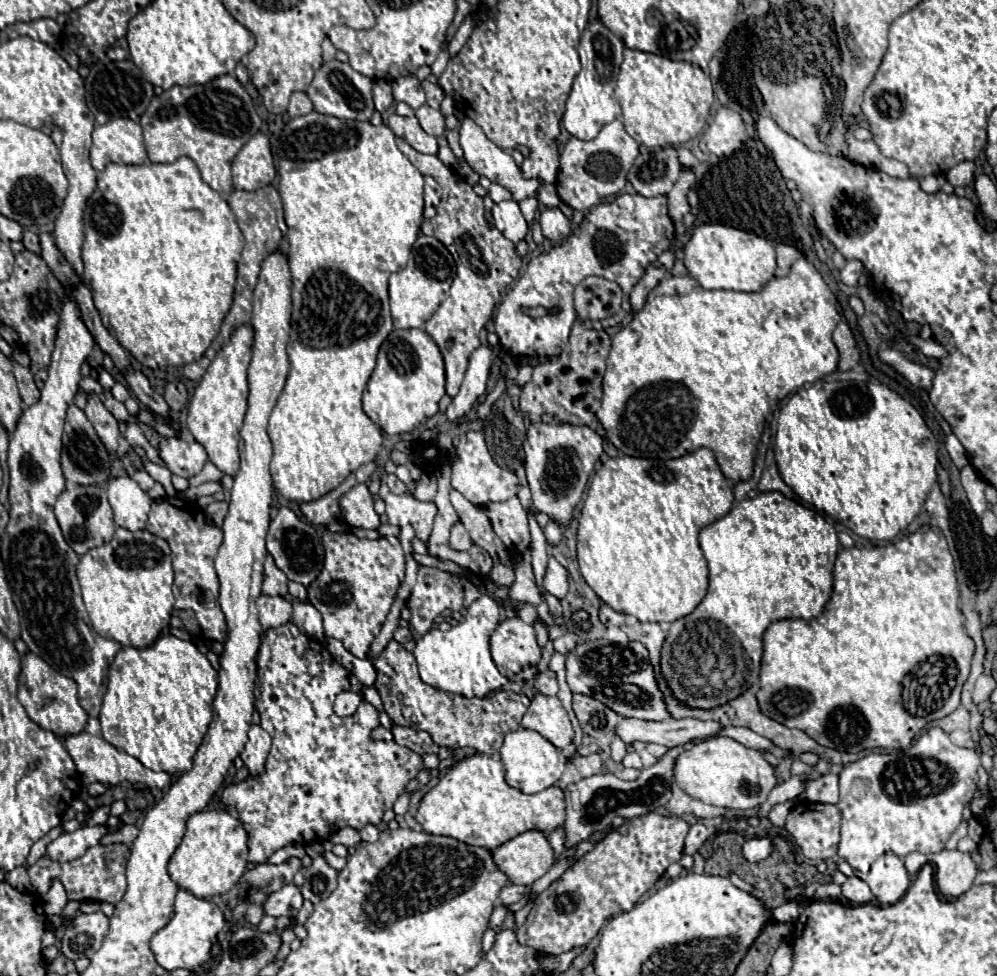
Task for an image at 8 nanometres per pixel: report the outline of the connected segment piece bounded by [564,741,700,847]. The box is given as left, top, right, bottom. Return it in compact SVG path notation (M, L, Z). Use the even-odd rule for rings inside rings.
M690 741L686 745L672 747L652 767L644 767L636 781L622 781L616 775L608 773L608 775L592 775L578 783L568 785L564 791L564 795L566 795L566 823L564 823L566 847L572 847L572 845L588 839L590 833L604 829L616 815L620 815L624 819L632 819L632 817L640 817L640 815L646 815L650 811L664 807L672 797L672 785L676 785L676 777L674 777L676 757L684 749L692 749L692 745L698 745L698 743L700 741Z

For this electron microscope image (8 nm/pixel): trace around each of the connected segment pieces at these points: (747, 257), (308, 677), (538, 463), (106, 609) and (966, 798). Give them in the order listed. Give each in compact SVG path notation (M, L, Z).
M708 223L694 229L684 247L684 265L688 273L704 289L732 289L732 291L762 291L776 271L774 245L754 233L734 227Z
M288 623L280 629L270 629L262 635L262 643L260 643L260 649L258 649L258 655L256 655L256 665L258 665L258 675L256 675L256 691L254 691L254 707L256 711L260 713L262 721L260 721L260 727L264 731L270 733L272 737L272 749L270 749L270 755L268 755L268 761L266 761L266 771L258 777L248 777L246 781L242 783L236 783L236 785L230 785L224 789L222 793L222 799L226 805L232 805L236 807L238 811L238 817L242 819L244 823L244 829L248 833L248 859L252 863L266 863L266 859L286 847L286 845L308 845L312 841L318 841L318 839L330 839L338 829L342 827L352 827L352 829L362 829L364 825L372 823L372 825L378 825L382 821L382 815L386 809L390 809L394 805L394 801L402 795L406 783L410 779L416 777L416 773L424 767L422 765L422 757L418 753L412 753L412 749L404 749L402 745L396 745L396 741L374 741L372 739L372 731L380 725L378 721L378 711L374 709L370 703L363 701L363 709L357 709L354 715L350 717L338 717L332 709L332 703L334 703L334 697L340 693L340 691L346 691L350 689L350 673L340 665L337 661L332 659L332 655L318 643L312 643L304 633L298 631L298 627L294 623Z
M530 423L524 439L526 449L526 479L532 491L534 509L546 513L552 521L566 527L572 521L574 509L582 499L596 461L602 451L602 437L590 427L572 423Z
M118 527L110 543L79 557L76 574L90 623L100 637L144 649L170 623L174 609L172 551L164 539L146 529L128 531Z
M930 727L908 751L870 753L854 761L850 767L844 767L840 771L838 809L842 813L842 831L838 855L848 861L856 871L866 875L872 861L876 861L880 853L892 851L898 857L906 857L912 851L940 853L950 835L958 829L962 821L962 811L976 793L978 765L980 757L974 749L962 749L950 741L946 731L942 731L940 727Z

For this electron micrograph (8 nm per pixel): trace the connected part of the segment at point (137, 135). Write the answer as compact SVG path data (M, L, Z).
M128 117L96 125L92 133L90 163L96 171L102 171L108 163L144 165L148 155L144 149L142 127Z

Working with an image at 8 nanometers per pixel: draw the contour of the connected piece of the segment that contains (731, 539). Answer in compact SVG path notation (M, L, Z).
M770 491L736 503L728 515L704 527L700 531L700 547L708 561L708 593L690 615L670 625L668 641L664 641L660 655L660 673L670 693L686 707L716 709L758 683L764 651L762 635L774 621L810 621L824 611L832 597L832 569L840 543L836 529L820 513L778 491Z

